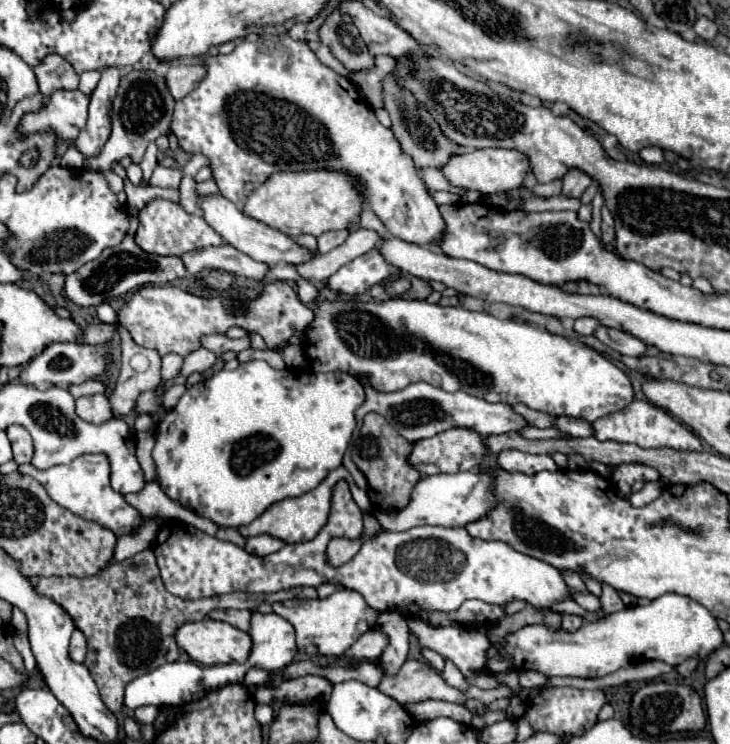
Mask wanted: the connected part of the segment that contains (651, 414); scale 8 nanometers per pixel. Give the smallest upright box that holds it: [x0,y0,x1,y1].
[595,399,703,451]

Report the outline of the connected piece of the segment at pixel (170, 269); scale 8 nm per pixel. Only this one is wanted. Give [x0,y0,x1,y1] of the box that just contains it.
[65,235,187,307]

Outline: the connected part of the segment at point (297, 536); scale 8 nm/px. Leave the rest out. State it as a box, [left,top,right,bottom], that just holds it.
[237,467,371,543]

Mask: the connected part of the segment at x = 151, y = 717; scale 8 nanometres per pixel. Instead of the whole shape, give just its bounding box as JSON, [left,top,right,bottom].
[135,705,159,725]

